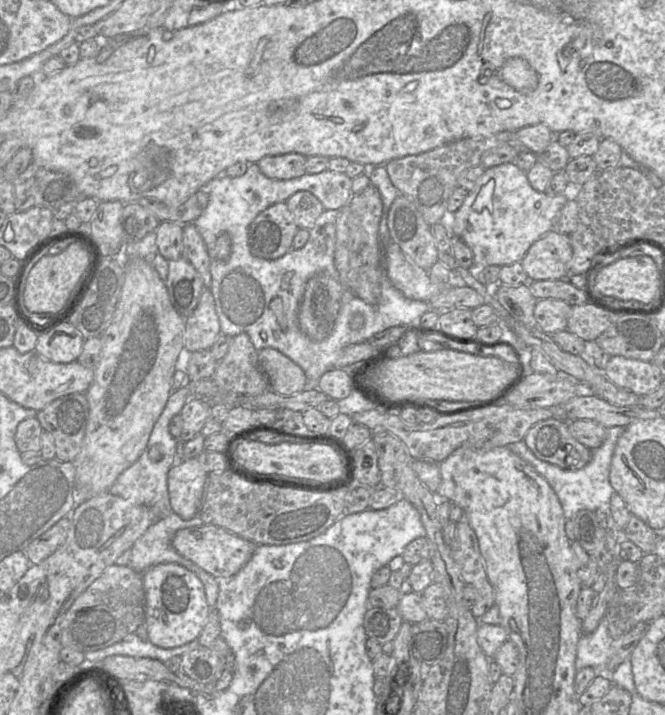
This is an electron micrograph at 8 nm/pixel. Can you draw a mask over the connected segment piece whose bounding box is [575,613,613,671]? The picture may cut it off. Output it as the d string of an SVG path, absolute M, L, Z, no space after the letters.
M605 613L592 633L582 633L577 648L576 670L585 667L603 670L611 654L612 642L613 639L608 634L608 620Z

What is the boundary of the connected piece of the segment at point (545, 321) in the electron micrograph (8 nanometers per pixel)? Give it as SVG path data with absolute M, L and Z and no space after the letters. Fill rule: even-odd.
M539 299L534 308L537 327L546 334L567 330L571 306L558 299Z

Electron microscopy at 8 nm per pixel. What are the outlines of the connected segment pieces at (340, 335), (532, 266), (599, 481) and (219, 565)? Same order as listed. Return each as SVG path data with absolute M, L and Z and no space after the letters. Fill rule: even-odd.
M257 163L250 164L246 173L239 177L229 177L225 174L210 181L205 189L209 195L209 202L203 213L193 222L201 237L203 238L207 252L210 257L211 285L210 290L215 301L215 309L219 318L221 333L236 336L245 333L251 339L257 351L263 348L274 348L302 368L307 383L304 390L308 391L318 388L320 377L327 371L335 368L335 363L341 355L341 350L351 344L366 342L375 334L395 326L413 326L419 318L431 310L428 302L406 298L397 288L393 286L388 277L383 274L381 277L381 299L377 305L370 305L357 297L350 289L346 289L342 296L342 305L336 318L331 334L322 341L311 340L300 329L298 313L303 299L304 291L308 280L319 272L336 275L334 264L334 252L336 244L336 220L338 209L349 204L353 195L352 179L345 173L325 170L316 174L304 174L301 177L278 180L265 176L259 169ZM298 191L309 191L315 195L322 205L324 211L317 219L313 228L309 230L309 239L300 249L291 249L285 255L274 260L266 260L254 256L249 247L249 226L255 217L270 206L286 202ZM228 233L231 237L231 253L226 260L212 259L212 249L218 236ZM274 298L281 298L283 301L283 312L285 314L285 329L278 321L278 317L270 309L270 303ZM355 314L362 314L365 318L365 325L360 330L352 330L350 320Z
M551 230L530 246L520 263L529 281L566 279L572 255L570 237Z
M614 426L606 430L605 439L600 447L592 450L591 460L579 470L564 470L556 465L542 461L527 447L524 441L519 441L507 445L514 454L520 457L533 467L533 469L542 476L551 486L557 495L566 520L573 520L576 513L586 509L592 512L600 510L604 512L608 519L608 528L617 531L616 524L613 522L610 498L614 493L614 488L610 484L609 474L611 460L619 437L623 434L625 427Z
M203 525L177 531L172 540L175 551L215 578L229 577L238 573L251 559L256 547L254 543L241 538L219 526Z

